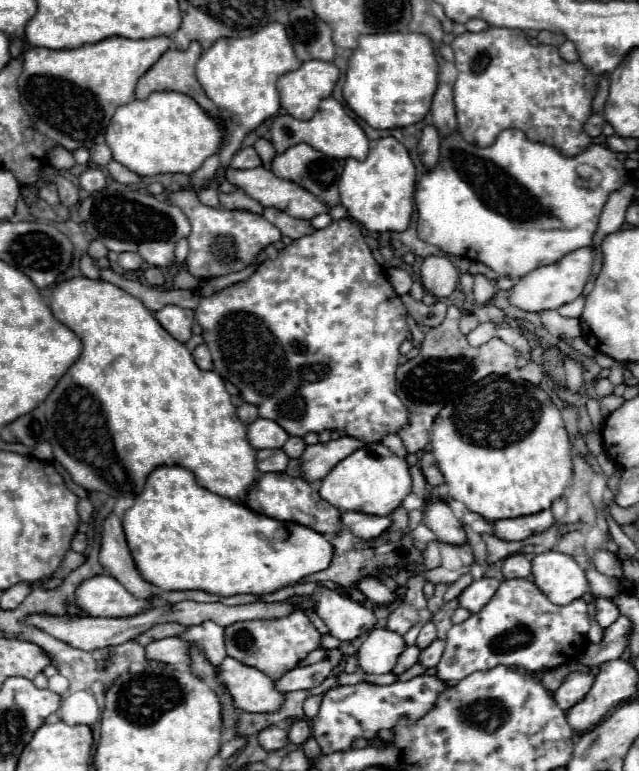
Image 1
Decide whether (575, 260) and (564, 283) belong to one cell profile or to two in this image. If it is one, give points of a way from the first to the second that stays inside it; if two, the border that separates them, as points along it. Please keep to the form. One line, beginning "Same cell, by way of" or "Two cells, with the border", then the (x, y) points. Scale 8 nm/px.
Same cell, by way of (563, 272)

